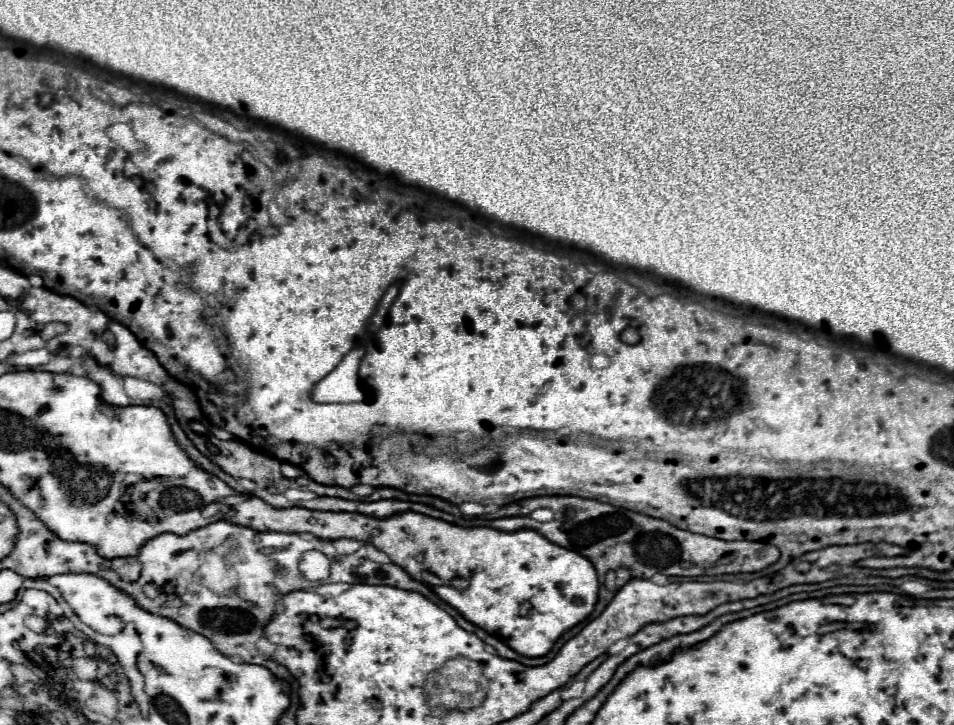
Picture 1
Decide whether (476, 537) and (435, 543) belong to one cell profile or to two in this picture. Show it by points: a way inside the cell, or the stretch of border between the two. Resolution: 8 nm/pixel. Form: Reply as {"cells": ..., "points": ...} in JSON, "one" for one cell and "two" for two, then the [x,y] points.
{"cells":"one","points":[[457,546]]}

